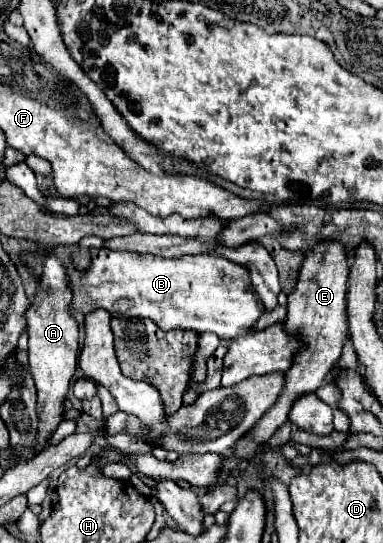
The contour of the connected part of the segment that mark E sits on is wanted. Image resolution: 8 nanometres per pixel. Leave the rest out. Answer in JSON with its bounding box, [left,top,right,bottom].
[219,239,349,483]

